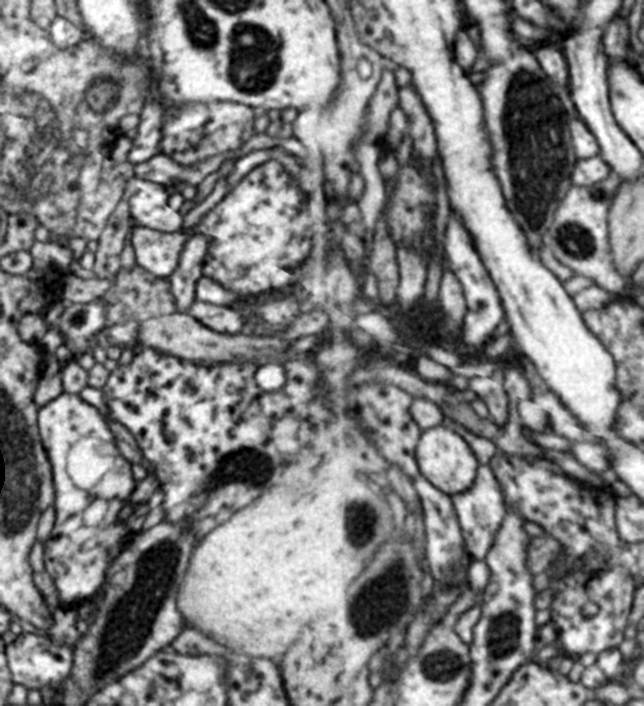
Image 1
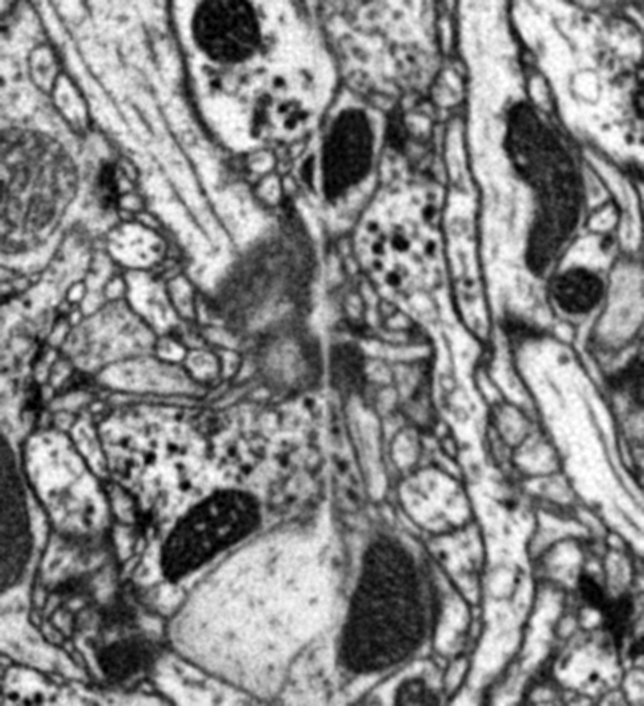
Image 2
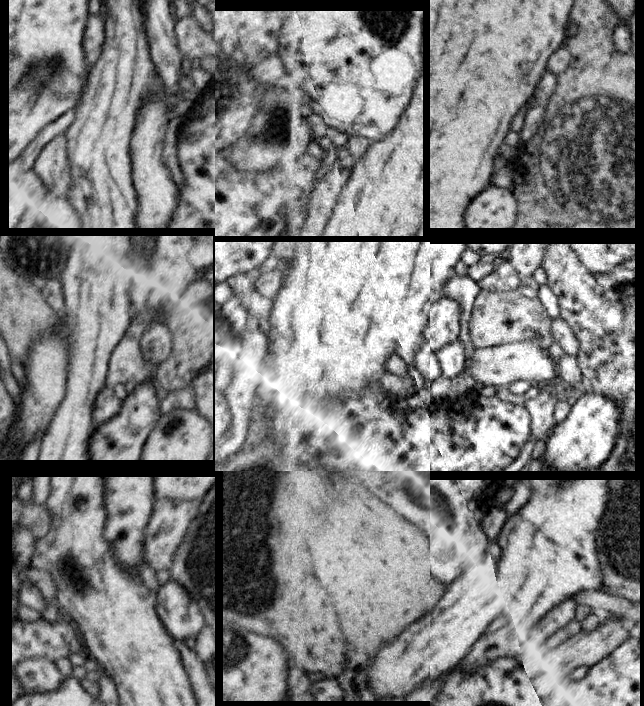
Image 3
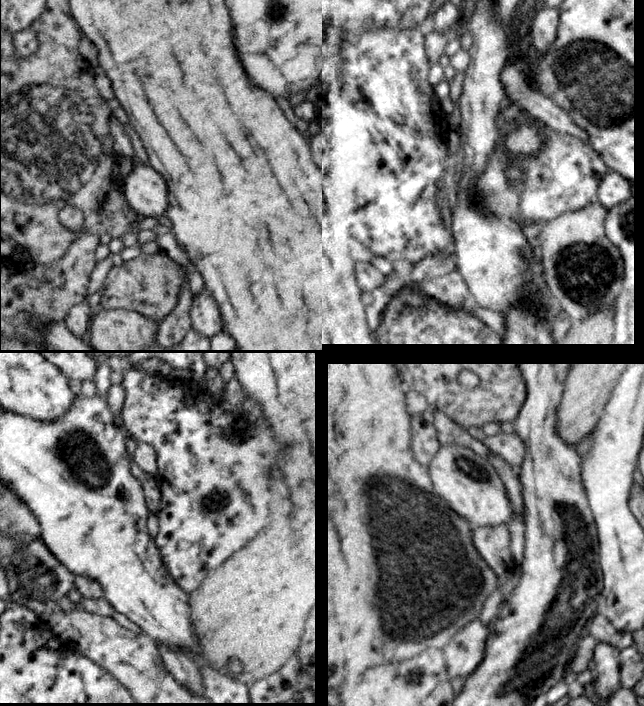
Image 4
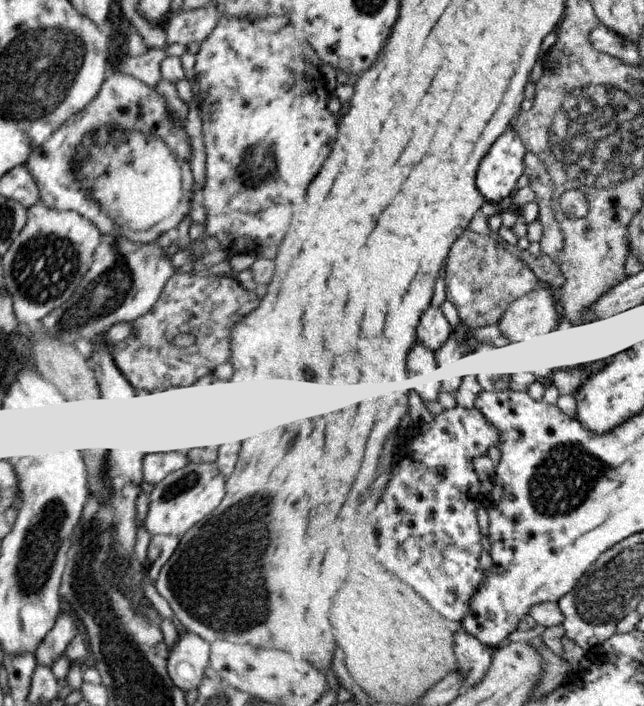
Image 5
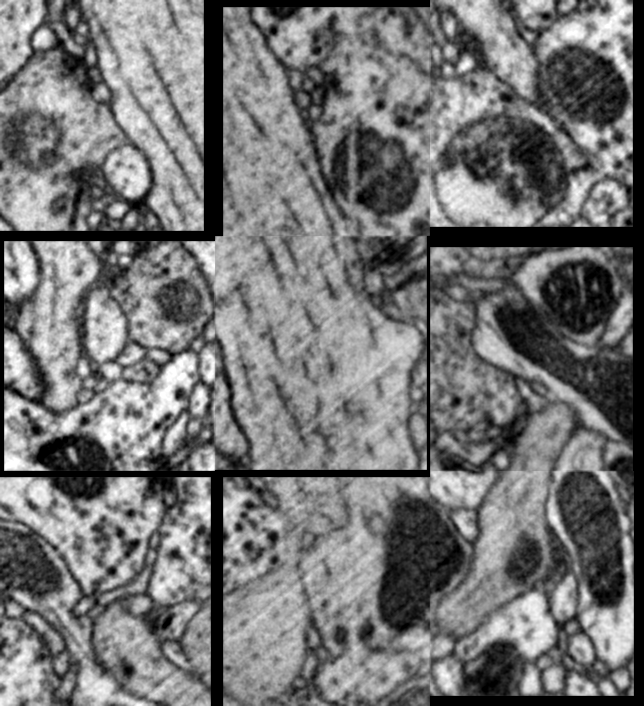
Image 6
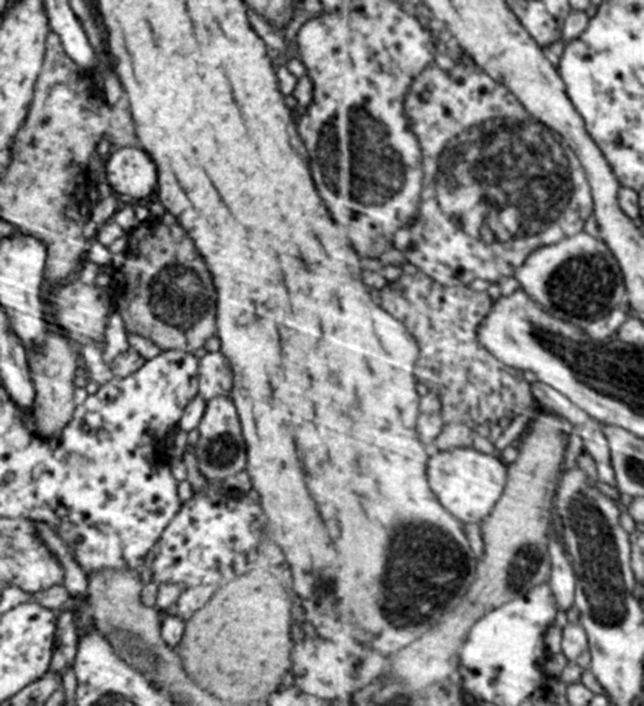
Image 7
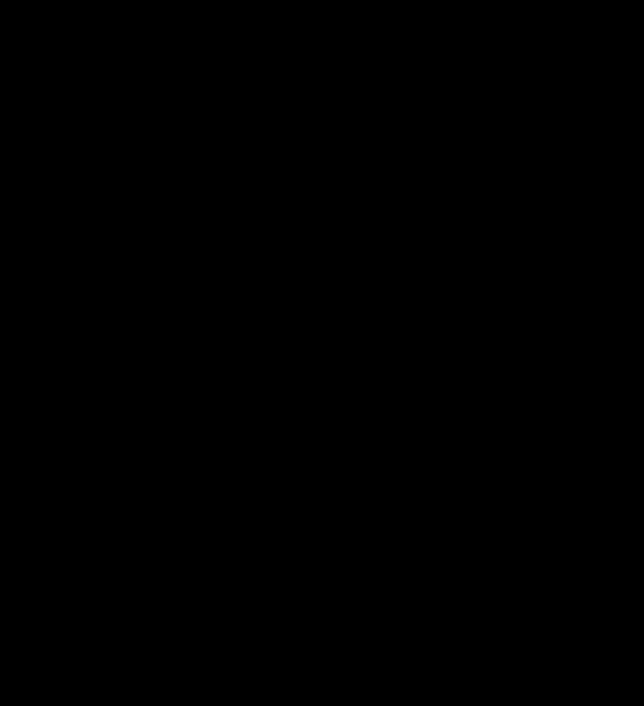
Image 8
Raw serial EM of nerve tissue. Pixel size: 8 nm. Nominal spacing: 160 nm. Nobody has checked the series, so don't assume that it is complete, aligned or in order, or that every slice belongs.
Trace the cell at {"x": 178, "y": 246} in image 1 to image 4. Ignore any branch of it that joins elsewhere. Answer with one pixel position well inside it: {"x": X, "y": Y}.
{"x": 204, "y": 317}

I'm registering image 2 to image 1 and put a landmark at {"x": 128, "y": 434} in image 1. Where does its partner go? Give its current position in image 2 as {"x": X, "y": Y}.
{"x": 115, "y": 475}

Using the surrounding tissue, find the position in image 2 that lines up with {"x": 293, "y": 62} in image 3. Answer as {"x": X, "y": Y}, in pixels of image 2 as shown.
{"x": 315, "y": 88}

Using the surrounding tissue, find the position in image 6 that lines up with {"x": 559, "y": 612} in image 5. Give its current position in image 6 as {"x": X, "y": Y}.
{"x": 83, "y": 600}

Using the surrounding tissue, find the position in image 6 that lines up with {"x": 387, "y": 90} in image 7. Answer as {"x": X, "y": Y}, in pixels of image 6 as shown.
{"x": 395, "y": 97}

